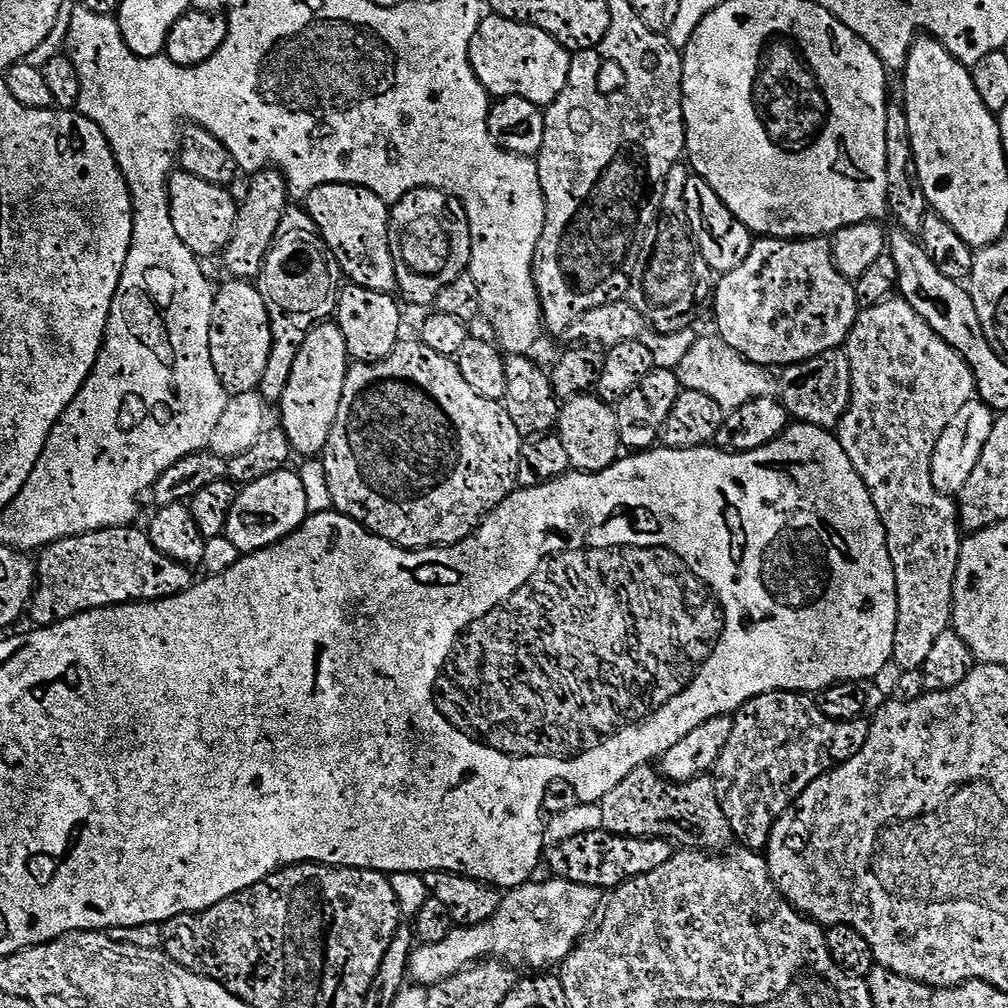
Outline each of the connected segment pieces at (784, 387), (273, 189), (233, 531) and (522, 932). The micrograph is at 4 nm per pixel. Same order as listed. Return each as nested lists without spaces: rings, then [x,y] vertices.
[[[823,352],[800,364],[789,364],[781,372],[784,373],[778,376],[778,399],[789,417],[801,424],[813,424],[815,428],[835,429],[850,395],[848,370],[841,353]]]
[[[265,166],[253,171],[248,180],[244,197],[239,197],[236,206],[236,221],[232,227],[232,237],[222,253],[222,261],[236,278],[255,278],[260,274],[260,263],[270,243],[272,223],[284,208],[284,199],[290,196],[290,189],[281,173],[275,167]]]
[[[281,470],[266,474],[254,482],[243,485],[233,495],[222,536],[237,548],[237,553],[259,552],[262,548],[279,544],[285,536],[296,531],[309,515],[300,473],[296,470],[288,471]]]
[[[547,878],[541,884],[535,884],[535,882],[529,882],[527,884],[521,884],[519,888],[513,888],[503,893],[502,899],[496,907],[496,912],[493,913],[491,919],[485,920],[482,924],[474,924],[471,926],[456,926],[449,931],[448,936],[442,938],[438,942],[433,944],[420,944],[416,946],[416,949],[412,952],[412,957],[409,955],[406,960],[406,972],[409,977],[413,976],[418,983],[424,984],[423,986],[431,986],[445,980],[446,977],[452,976],[453,973],[461,971],[465,966],[471,965],[473,962],[479,961],[481,958],[504,958],[500,956],[509,956],[512,960],[521,960],[524,964],[529,964],[530,967],[536,968],[532,970],[548,970],[553,966],[559,965],[563,961],[564,957],[568,955],[570,949],[573,947],[574,941],[589,927],[590,921],[597,913],[598,907],[602,902],[602,892],[599,888],[587,888],[585,884],[575,884],[569,880],[562,880],[559,878]]]

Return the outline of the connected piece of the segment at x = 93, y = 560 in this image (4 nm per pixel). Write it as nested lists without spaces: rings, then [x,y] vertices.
[[[125,526],[122,528],[103,528],[97,532],[83,532],[80,536],[64,536],[60,540],[53,541],[52,544],[47,545],[39,553],[40,561],[37,559],[34,564],[34,571],[36,573],[36,582],[32,599],[26,608],[27,619],[32,619],[31,622],[36,626],[43,626],[46,624],[57,624],[59,620],[64,620],[67,616],[76,616],[79,612],[88,612],[91,608],[108,608],[111,604],[126,604],[129,602],[139,602],[142,600],[161,600],[167,596],[173,596],[178,592],[184,592],[185,589],[194,583],[193,569],[186,564],[179,564],[177,560],[172,560],[166,554],[162,554],[150,542],[147,531],[136,529],[136,526]]]

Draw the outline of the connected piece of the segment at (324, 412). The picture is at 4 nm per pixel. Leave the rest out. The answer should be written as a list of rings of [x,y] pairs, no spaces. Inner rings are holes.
[[[335,323],[320,324],[308,332],[301,348],[295,349],[292,358],[292,368],[288,372],[288,380],[284,384],[284,392],[281,393],[278,407],[280,407],[279,427],[287,436],[288,443],[296,452],[301,452],[301,457],[316,458],[324,451],[324,443],[328,440],[328,431],[332,425],[332,419],[336,413],[336,407],[340,401],[340,391],[344,385],[344,374],[349,367],[350,357],[348,348],[344,344],[344,335]]]

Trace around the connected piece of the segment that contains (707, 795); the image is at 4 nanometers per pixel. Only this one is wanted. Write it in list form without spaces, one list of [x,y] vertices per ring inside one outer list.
[[[639,766],[625,772],[605,791],[598,807],[604,818],[616,808],[614,831],[618,836],[663,838],[688,850],[716,850],[730,836],[728,823],[716,801],[716,789],[709,781],[707,784],[704,778],[697,778],[669,782],[652,766]]]

